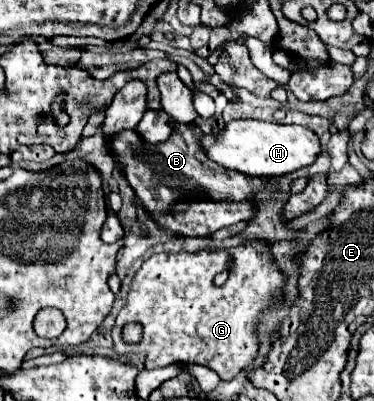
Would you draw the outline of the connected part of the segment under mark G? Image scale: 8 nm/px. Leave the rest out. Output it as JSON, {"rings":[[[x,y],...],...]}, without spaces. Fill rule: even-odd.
{"rings":[[[245,240],[233,248],[221,248],[211,252],[171,252],[154,254],[143,262],[139,272],[133,278],[127,304],[121,308],[117,322],[113,326],[113,342],[117,354],[133,354],[145,352],[147,370],[165,368],[177,360],[193,362],[215,370],[221,380],[231,380],[245,368],[253,364],[259,352],[257,326],[261,322],[261,312],[269,312],[271,308],[283,306],[283,290],[287,286],[287,276],[279,270],[271,254],[271,244],[267,240]],[[233,258],[233,268],[223,286],[215,286],[213,278],[223,270],[225,260]],[[129,322],[143,324],[143,341],[137,346],[127,346],[121,340],[121,330]]]}

